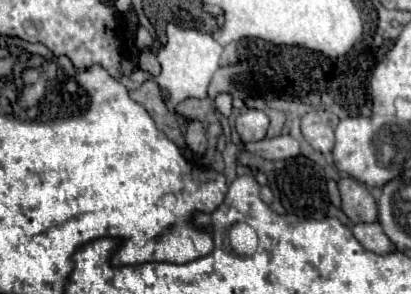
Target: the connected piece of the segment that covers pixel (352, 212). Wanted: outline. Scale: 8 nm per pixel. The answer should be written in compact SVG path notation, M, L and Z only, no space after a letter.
M348 176L338 180L338 188L342 196L342 212L352 222L374 222L378 218L376 202L364 184Z

